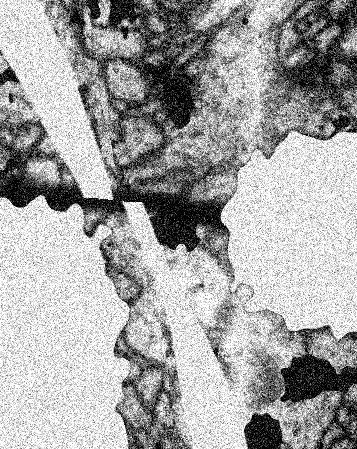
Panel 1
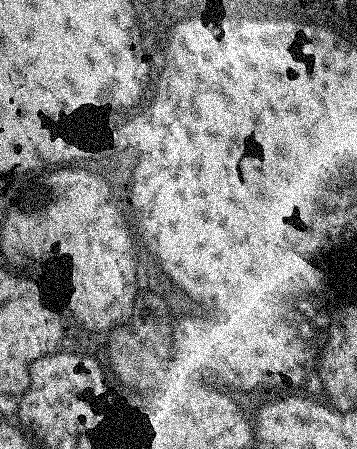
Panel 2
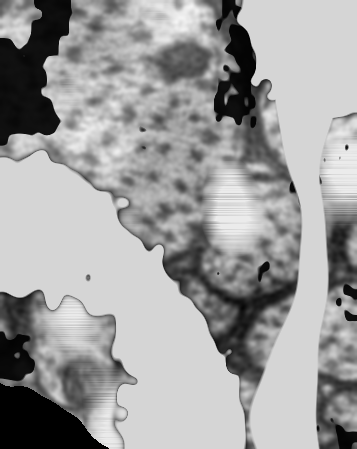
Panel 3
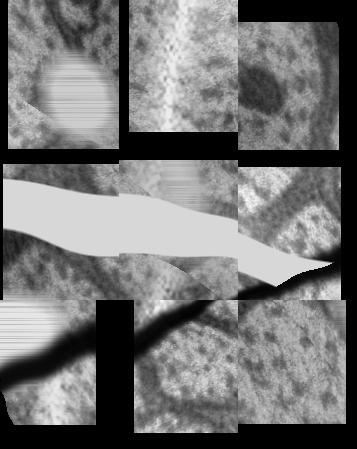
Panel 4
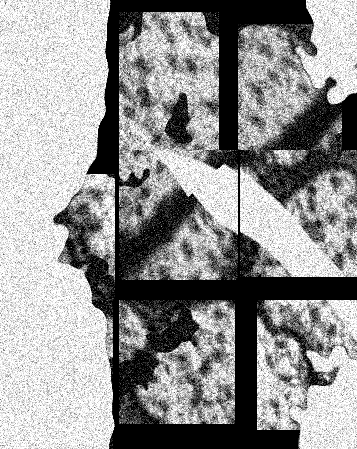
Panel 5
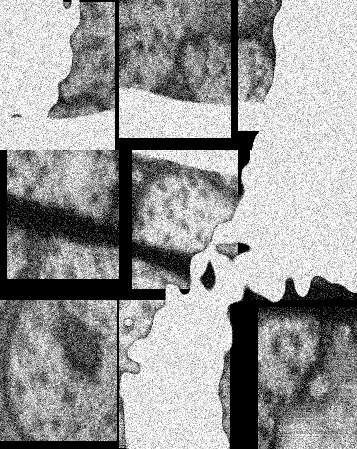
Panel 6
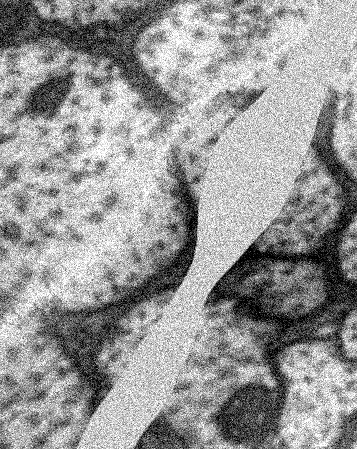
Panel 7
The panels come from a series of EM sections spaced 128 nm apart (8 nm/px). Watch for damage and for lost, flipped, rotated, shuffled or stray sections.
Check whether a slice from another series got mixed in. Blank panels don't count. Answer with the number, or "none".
1

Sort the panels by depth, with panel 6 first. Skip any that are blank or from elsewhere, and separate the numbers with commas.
6, 5, 4, 7, 3, 2

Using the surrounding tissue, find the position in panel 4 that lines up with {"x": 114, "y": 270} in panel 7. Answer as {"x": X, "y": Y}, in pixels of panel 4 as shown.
{"x": 140, "y": 265}

